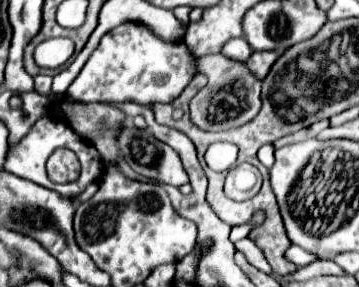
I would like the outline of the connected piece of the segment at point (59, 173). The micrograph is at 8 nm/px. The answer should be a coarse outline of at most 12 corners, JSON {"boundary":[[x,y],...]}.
{"boundary":[[58,148],[47,162],[54,183],[75,181],[80,174],[78,158]]}

